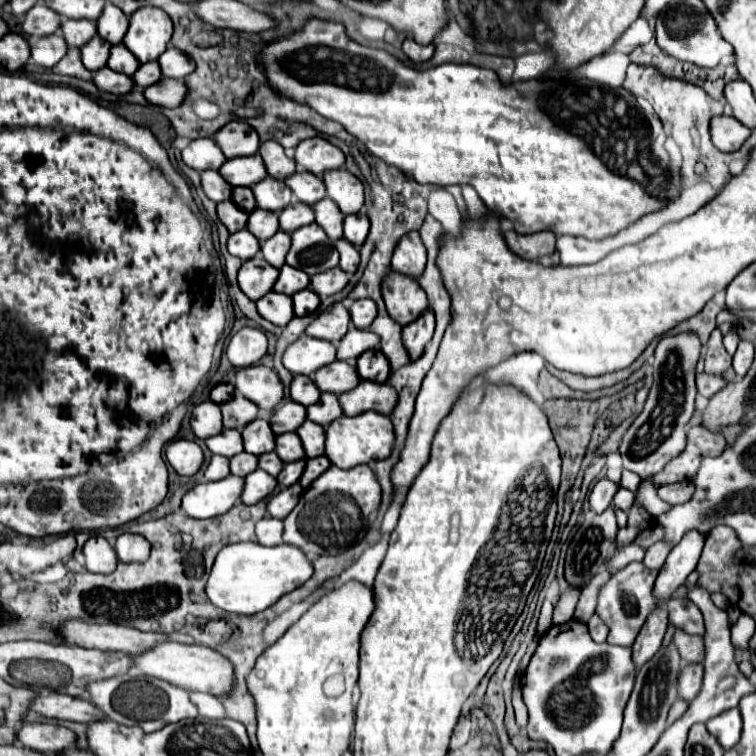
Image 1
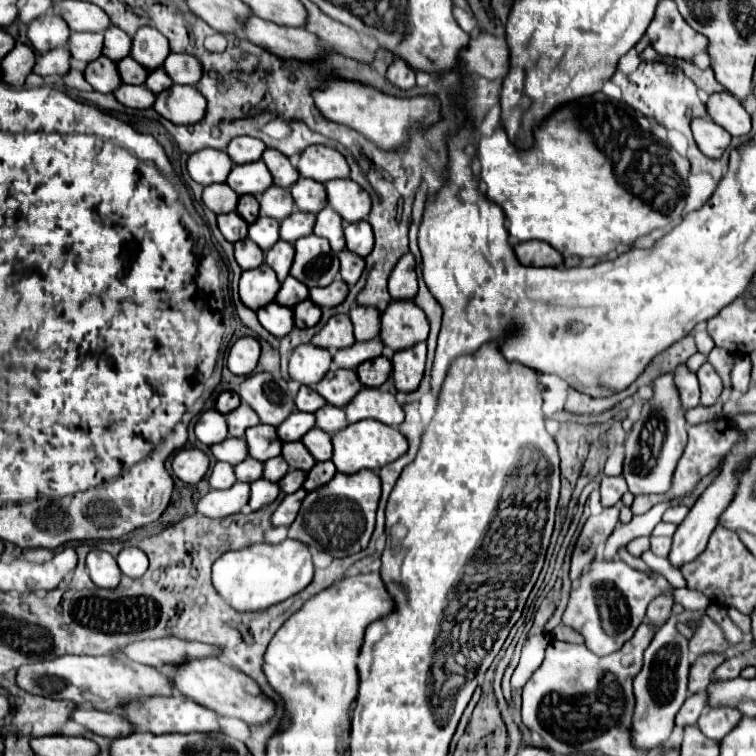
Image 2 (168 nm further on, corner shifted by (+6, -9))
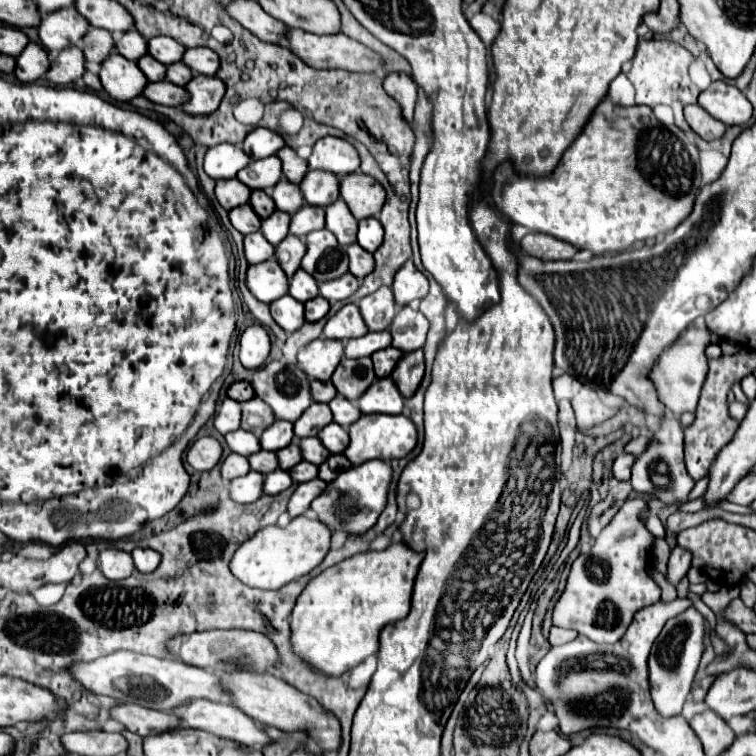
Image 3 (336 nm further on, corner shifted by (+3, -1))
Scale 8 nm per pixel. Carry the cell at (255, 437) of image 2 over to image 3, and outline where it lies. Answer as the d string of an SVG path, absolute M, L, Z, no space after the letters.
M277 420L273 426L263 430L263 434L261 434L263 450L277 452L277 450L285 448L291 440L293 440L293 424L283 422L283 420Z

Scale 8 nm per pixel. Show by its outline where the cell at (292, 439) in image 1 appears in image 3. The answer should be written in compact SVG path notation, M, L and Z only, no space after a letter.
M303 438L299 442L301 452L303 452L303 460L313 462L313 464L323 464L329 458L329 450L319 442L319 438Z

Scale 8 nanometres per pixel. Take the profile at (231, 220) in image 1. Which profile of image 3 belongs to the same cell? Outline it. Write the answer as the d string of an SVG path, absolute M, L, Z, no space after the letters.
M249 204L233 208L229 212L229 218L231 218L231 224L245 236L251 234L251 232L257 232L261 228L261 218L251 210Z

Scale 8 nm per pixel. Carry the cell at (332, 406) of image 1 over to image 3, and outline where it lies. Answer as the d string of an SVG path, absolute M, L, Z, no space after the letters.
M341 394L335 396L335 398L329 402L329 406L331 406L331 412L333 412L333 420L335 420L337 424L341 424L345 430L349 430L349 426L361 418L361 410L357 408L357 404L349 402L349 400L343 398Z

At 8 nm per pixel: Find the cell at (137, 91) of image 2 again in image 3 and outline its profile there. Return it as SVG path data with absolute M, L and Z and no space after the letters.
M163 80L163 82L149 82L147 88L143 90L143 94L155 102L155 104L163 104L163 106L175 106L175 108L181 108L187 98L189 98L189 92L181 86L175 86L173 82L169 80Z

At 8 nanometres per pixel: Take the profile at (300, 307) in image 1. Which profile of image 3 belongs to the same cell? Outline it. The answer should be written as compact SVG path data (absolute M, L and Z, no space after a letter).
M317 296L309 302L305 302L305 318L307 322L317 322L321 318L325 318L325 314L329 312L329 302L323 296Z

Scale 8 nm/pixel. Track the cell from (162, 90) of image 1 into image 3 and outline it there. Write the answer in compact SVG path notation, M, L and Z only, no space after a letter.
M195 76L185 88L191 100L183 104L183 110L189 114L211 114L225 96L225 82L219 82L217 76Z

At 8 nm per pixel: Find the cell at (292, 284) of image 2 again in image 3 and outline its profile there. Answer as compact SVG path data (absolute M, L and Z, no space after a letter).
M297 270L295 276L291 278L291 286L289 286L289 294L299 300L299 302L307 302L315 296L319 296L319 286L315 282L315 278L311 274L307 274L305 270Z

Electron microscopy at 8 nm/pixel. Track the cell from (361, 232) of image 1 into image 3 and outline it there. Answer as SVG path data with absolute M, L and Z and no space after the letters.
M365 218L359 222L359 246L367 252L375 252L383 244L383 226L377 218Z

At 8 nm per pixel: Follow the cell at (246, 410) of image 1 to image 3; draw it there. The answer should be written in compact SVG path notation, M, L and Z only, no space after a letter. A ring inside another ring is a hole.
M251 398L251 400L243 402L241 408L243 408L243 420L241 420L241 428L243 428L243 430L249 430L249 432L259 434L259 432L263 432L267 426L271 426L271 424L275 422L273 410L271 410L261 398ZM253 414L257 414L257 416L263 418L263 424L257 426L257 428L249 424L249 416L253 416Z

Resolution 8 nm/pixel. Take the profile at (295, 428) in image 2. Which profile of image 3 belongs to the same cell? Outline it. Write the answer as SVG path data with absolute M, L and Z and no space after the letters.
M311 404L311 408L295 422L295 436L307 438L317 436L329 422L333 420L333 414L327 404Z

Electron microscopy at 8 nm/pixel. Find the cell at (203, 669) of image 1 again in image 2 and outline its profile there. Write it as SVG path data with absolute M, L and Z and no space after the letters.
M200 658L176 664L172 666L172 674L168 674L168 678L174 692L192 698L200 706L208 706L208 710L214 710L220 716L234 716L244 720L246 724L262 724L274 714L274 704L266 700L266 696L262 696L256 682L218 658Z

